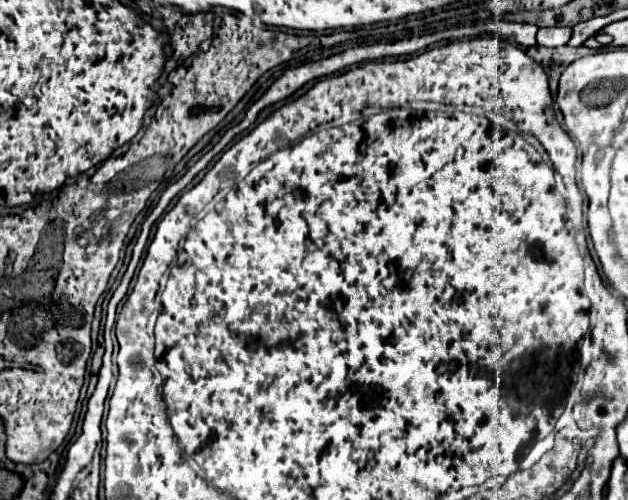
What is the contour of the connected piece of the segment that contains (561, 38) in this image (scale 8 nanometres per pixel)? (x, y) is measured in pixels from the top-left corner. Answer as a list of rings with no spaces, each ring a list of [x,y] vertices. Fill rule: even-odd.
[[[539,28],[537,44],[539,46],[563,46],[571,38],[571,28]]]

